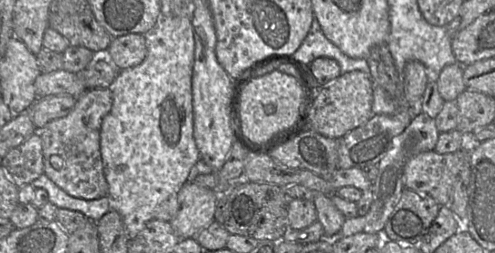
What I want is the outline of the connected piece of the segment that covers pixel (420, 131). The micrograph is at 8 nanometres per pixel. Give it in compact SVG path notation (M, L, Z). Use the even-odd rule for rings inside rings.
M421 112L405 130L396 136L390 149L378 163L378 174L372 184L373 202L364 216L346 218L338 237L348 237L357 233L383 233L389 216L403 191L403 172L406 163L419 153L434 150L439 137L435 119Z

